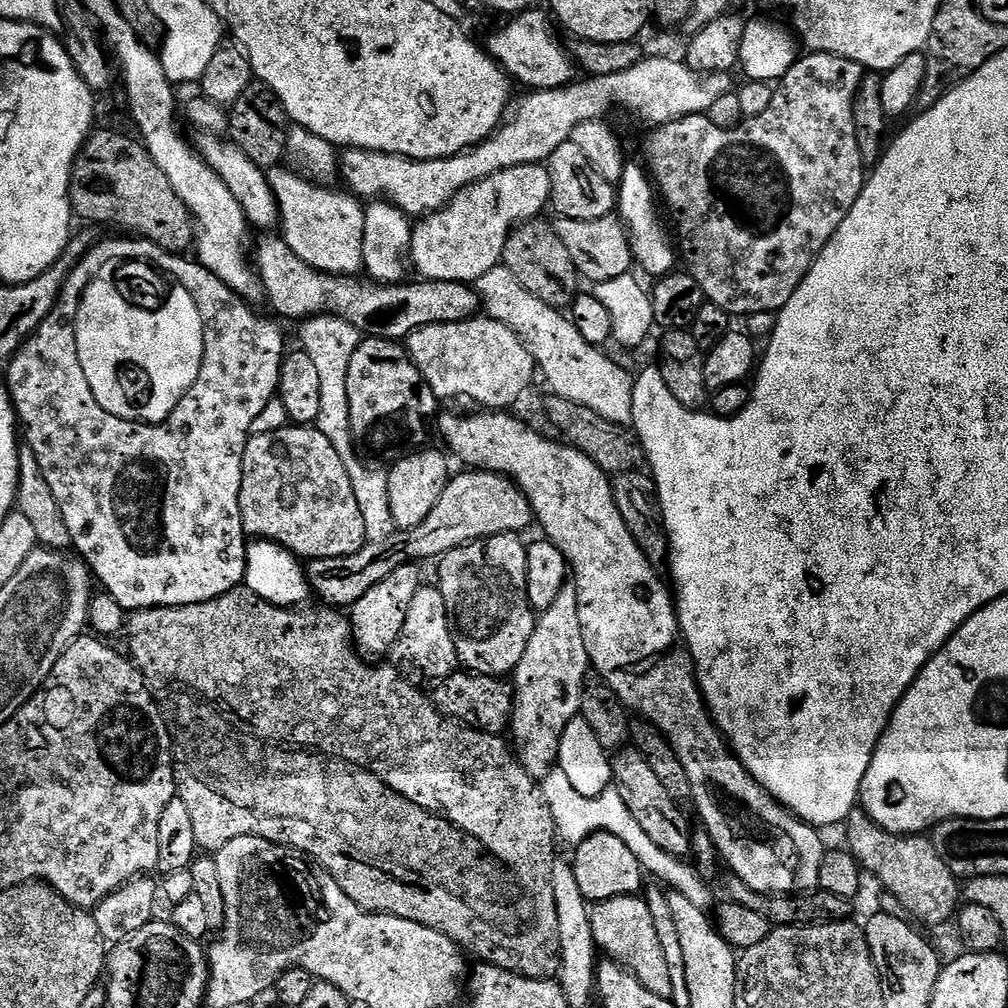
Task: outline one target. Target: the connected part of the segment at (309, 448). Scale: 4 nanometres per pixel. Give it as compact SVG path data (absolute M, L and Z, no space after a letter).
M289 426L282 430L274 430L270 434L258 434L249 439L248 445L244 447L244 465L242 466L242 490L240 491L240 509L242 510L242 522L245 533L249 537L262 540L272 540L276 544L281 544L287 552L301 561L325 560L326 558L342 558L350 554L358 554L368 543L366 538L366 526L362 519L362 509L358 506L358 498L354 498L354 486L338 450L330 446L330 438L322 434L315 426Z

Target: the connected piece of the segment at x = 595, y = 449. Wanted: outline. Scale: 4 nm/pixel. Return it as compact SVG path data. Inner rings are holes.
M552 394L549 397L544 404L545 410L548 411L549 422L558 431L564 432L563 439L567 443L590 457L604 472L619 474L635 472L645 467L644 447L638 443L635 435L625 425L610 422L602 418L602 414L594 414L594 410L586 410L586 406L578 406L561 396Z

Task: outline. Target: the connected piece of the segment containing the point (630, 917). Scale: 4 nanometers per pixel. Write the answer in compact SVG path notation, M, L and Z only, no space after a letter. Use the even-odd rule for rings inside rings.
M635 895L602 900L591 905L588 917L596 947L607 959L621 964L625 972L632 973L638 982L642 982L642 986L646 986L646 990L650 990L650 994L672 999L674 985L670 982L666 958L662 958L662 946L654 930L654 918L650 918L647 899Z

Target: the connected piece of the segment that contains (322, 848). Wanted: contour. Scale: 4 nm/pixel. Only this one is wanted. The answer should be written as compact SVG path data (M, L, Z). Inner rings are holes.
M241 586L222 594L218 598L214 598L210 602L191 604L181 608L143 608L142 611L133 612L127 617L126 637L128 636L128 649L126 649L126 652L132 663L144 675L144 682L152 691L156 703L160 705L160 713L168 727L168 733L172 739L172 769L176 771L178 799L186 802L186 806L190 810L197 849L212 854L215 853L216 849L226 846L228 840L242 838L243 836L257 836L263 840L269 840L272 844L283 844L305 857L311 858L313 861L320 860L319 867L330 873L334 878L334 882L338 882L338 886L342 886L344 893L366 912L384 912L387 916L406 918L410 922L430 926L430 930L438 930L438 934L446 934L446 938L453 940L469 957L477 956L475 958L477 961L492 964L495 968L501 968L507 972L515 972L518 976L525 976L531 980L550 980L559 977L558 906L554 906L554 886L552 885L552 862L557 855L558 837L554 814L550 814L550 806L544 797L543 787L525 770L513 753L512 756L508 753L509 741L503 735L491 736L488 732L479 732L477 728L467 728L464 724L458 723L457 720L447 720L425 693L423 696L410 681L403 680L400 677L403 675L395 667L375 668L372 665L375 663L365 662L357 655L352 642L352 622L343 611L312 607L280 608L276 604L258 598L258 594L254 594L254 590Z

